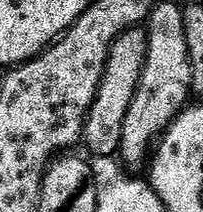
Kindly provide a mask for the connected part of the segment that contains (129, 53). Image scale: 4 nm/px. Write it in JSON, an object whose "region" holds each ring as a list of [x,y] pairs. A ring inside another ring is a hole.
{"region":[[[135,27],[124,31],[112,43],[104,79],[100,83],[90,114],[86,117],[84,145],[91,149],[94,157],[114,157],[121,150],[124,115],[128,115],[132,95],[136,95],[136,87],[140,83],[147,55],[148,39],[145,28]]]}

